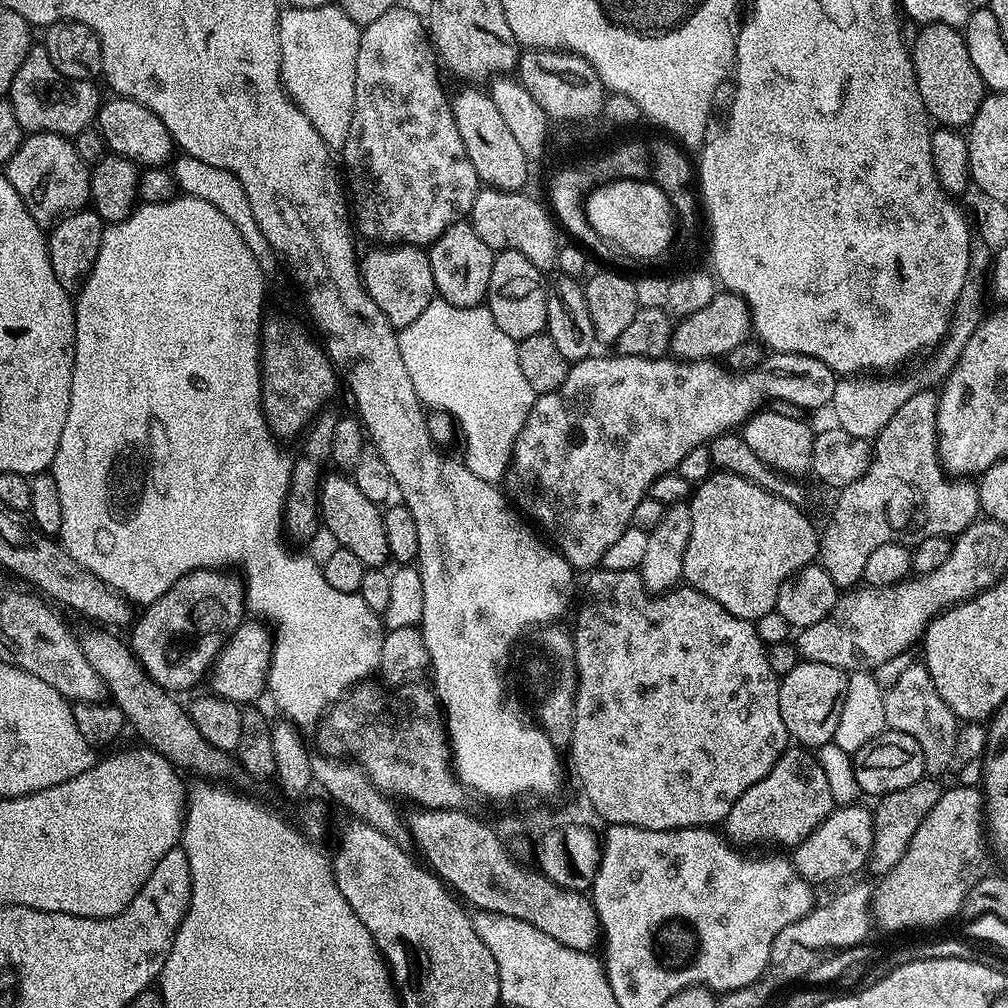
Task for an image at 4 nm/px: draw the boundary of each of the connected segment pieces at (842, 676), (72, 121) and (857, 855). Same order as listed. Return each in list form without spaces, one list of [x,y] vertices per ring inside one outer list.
[[[804,660],[794,666],[790,674],[779,677],[778,710],[782,710],[782,722],[786,722],[789,737],[797,745],[818,750],[823,744],[833,743],[846,699],[847,680],[846,673],[840,668],[813,660]]]
[[[34,46],[26,54],[18,74],[14,74],[10,99],[14,106],[14,114],[18,114],[18,122],[24,127],[25,133],[49,132],[69,138],[76,137],[80,131],[89,127],[96,119],[102,103],[102,95],[96,89],[97,85],[90,80],[71,80],[66,78],[50,62],[50,54],[42,46]]]
[[[863,803],[833,807],[831,814],[819,824],[791,853],[792,865],[803,880],[813,886],[836,880],[839,876],[852,876],[867,865],[874,842],[873,809],[863,808]]]

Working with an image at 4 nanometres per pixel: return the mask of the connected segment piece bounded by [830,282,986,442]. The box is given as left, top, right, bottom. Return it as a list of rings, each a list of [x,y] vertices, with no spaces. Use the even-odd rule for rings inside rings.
[[[967,282],[962,286],[962,294],[956,303],[956,310],[952,323],[948,325],[948,335],[940,341],[938,347],[931,353],[932,356],[921,368],[916,368],[905,380],[868,380],[872,378],[840,378],[837,379],[832,395],[830,413],[835,427],[846,430],[846,434],[854,434],[854,438],[875,441],[877,434],[894,418],[898,406],[906,402],[915,392],[926,392],[943,385],[948,373],[956,367],[956,360],[960,356],[966,342],[974,334],[978,320],[976,311],[986,296],[986,288],[980,284]],[[936,384],[936,385],[935,385]]]

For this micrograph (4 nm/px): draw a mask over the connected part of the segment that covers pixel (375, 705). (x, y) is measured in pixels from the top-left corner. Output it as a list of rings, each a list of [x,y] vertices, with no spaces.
[[[365,682],[356,685],[344,699],[333,704],[324,713],[324,719],[315,729],[316,744],[321,753],[333,758],[347,758],[360,765],[370,778],[370,782],[379,792],[389,798],[401,796],[409,800],[410,805],[422,808],[457,808],[464,803],[466,789],[456,777],[452,766],[452,749],[448,746],[448,733],[442,719],[441,709],[435,695],[424,696],[411,708],[408,704],[400,704],[391,712],[384,701],[385,689],[379,683]]]

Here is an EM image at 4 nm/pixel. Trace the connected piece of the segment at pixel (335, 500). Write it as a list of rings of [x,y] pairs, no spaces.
[[[348,474],[325,475],[319,486],[319,523],[328,527],[330,535],[336,539],[335,543],[341,548],[350,550],[369,568],[384,568],[390,560],[390,546],[386,542],[386,526],[384,525],[384,513],[381,505],[370,502],[362,490],[358,490],[355,479]]]

